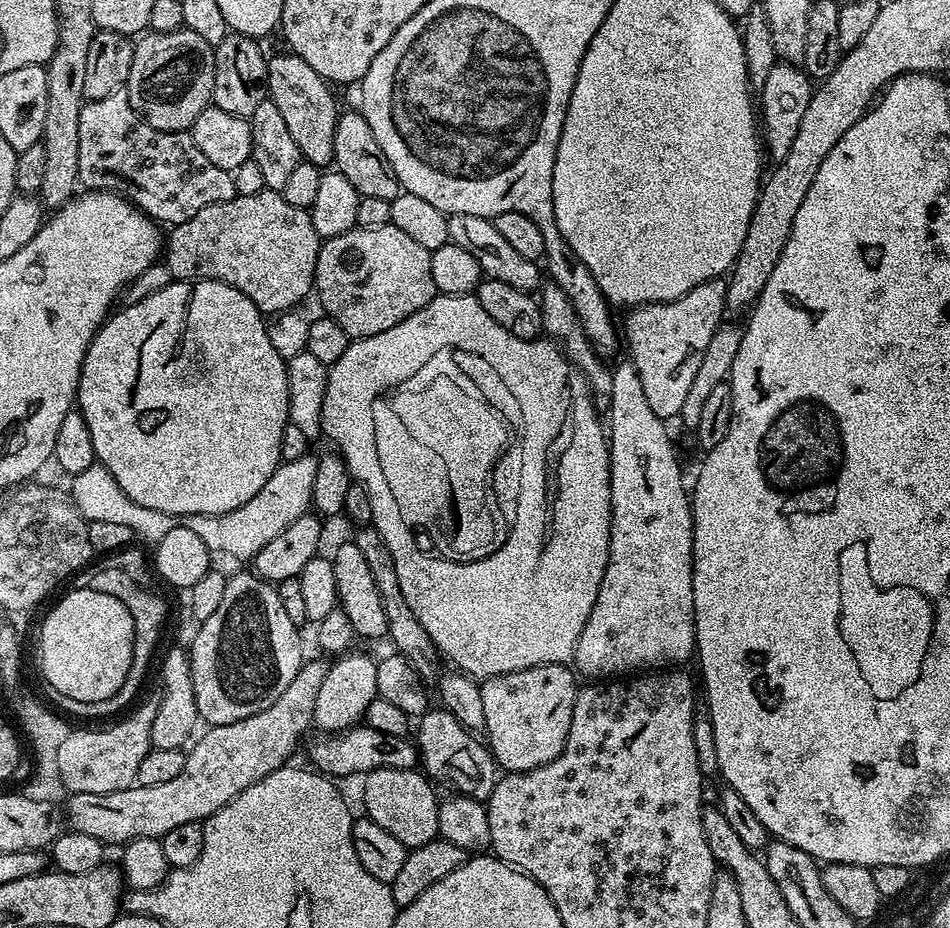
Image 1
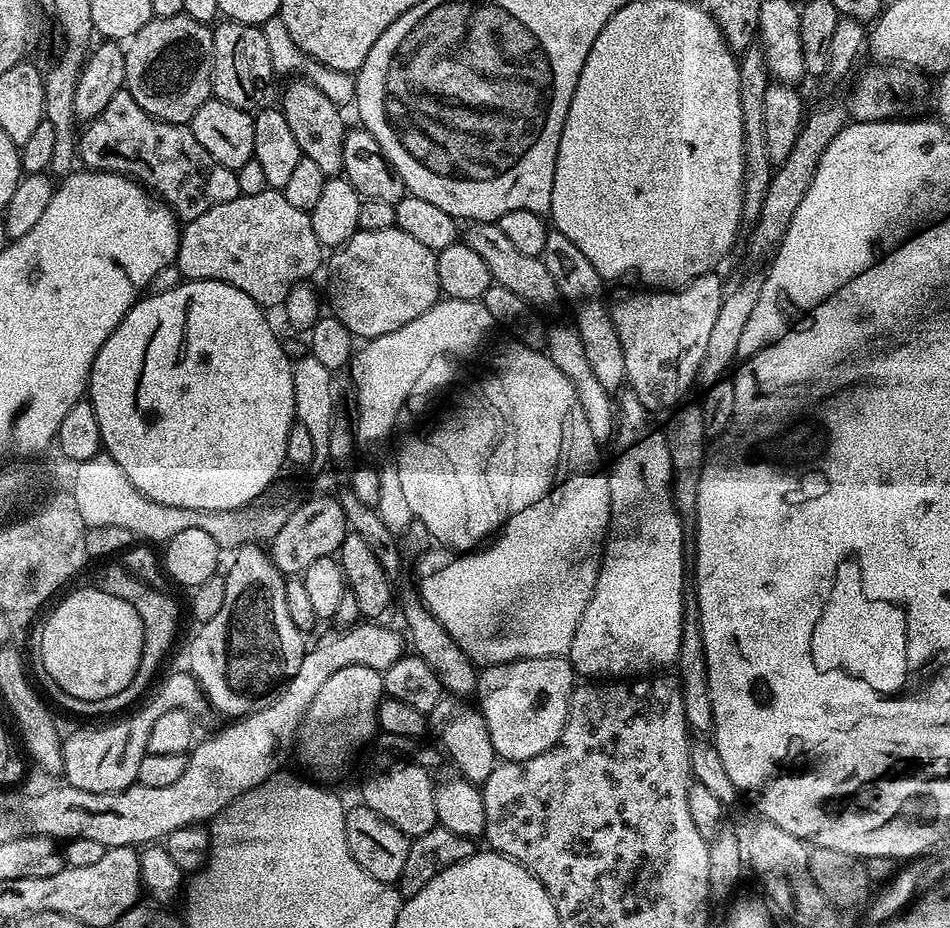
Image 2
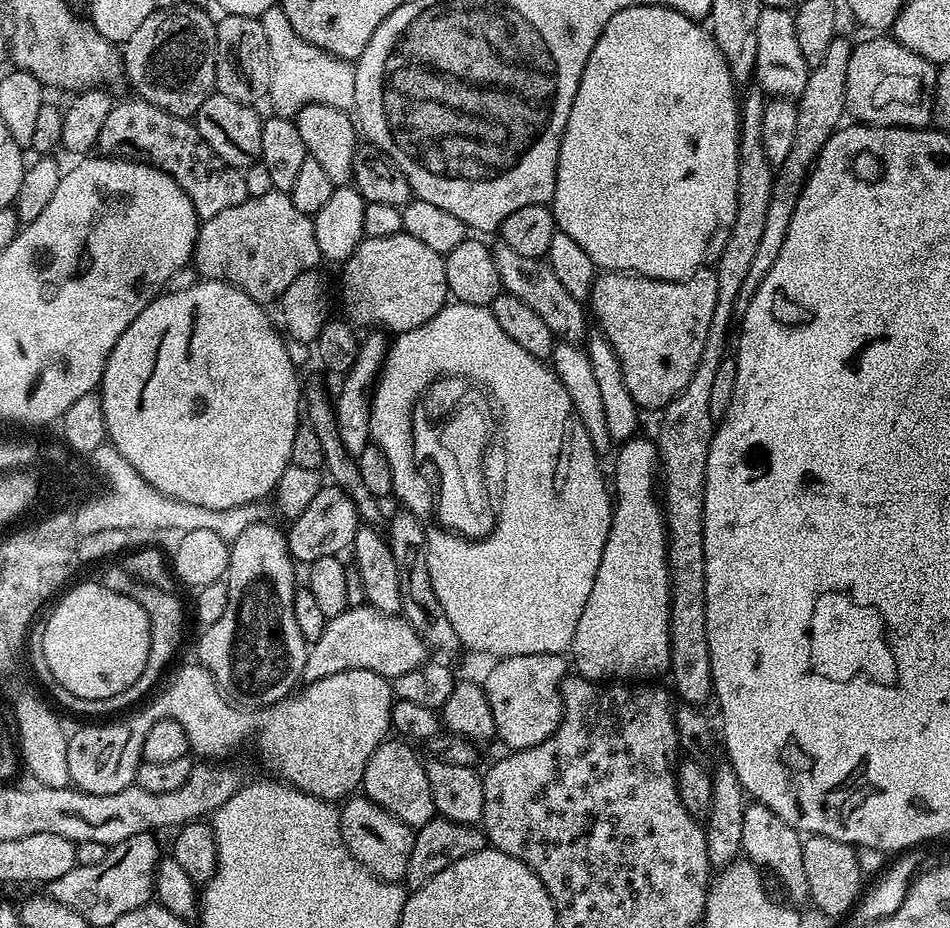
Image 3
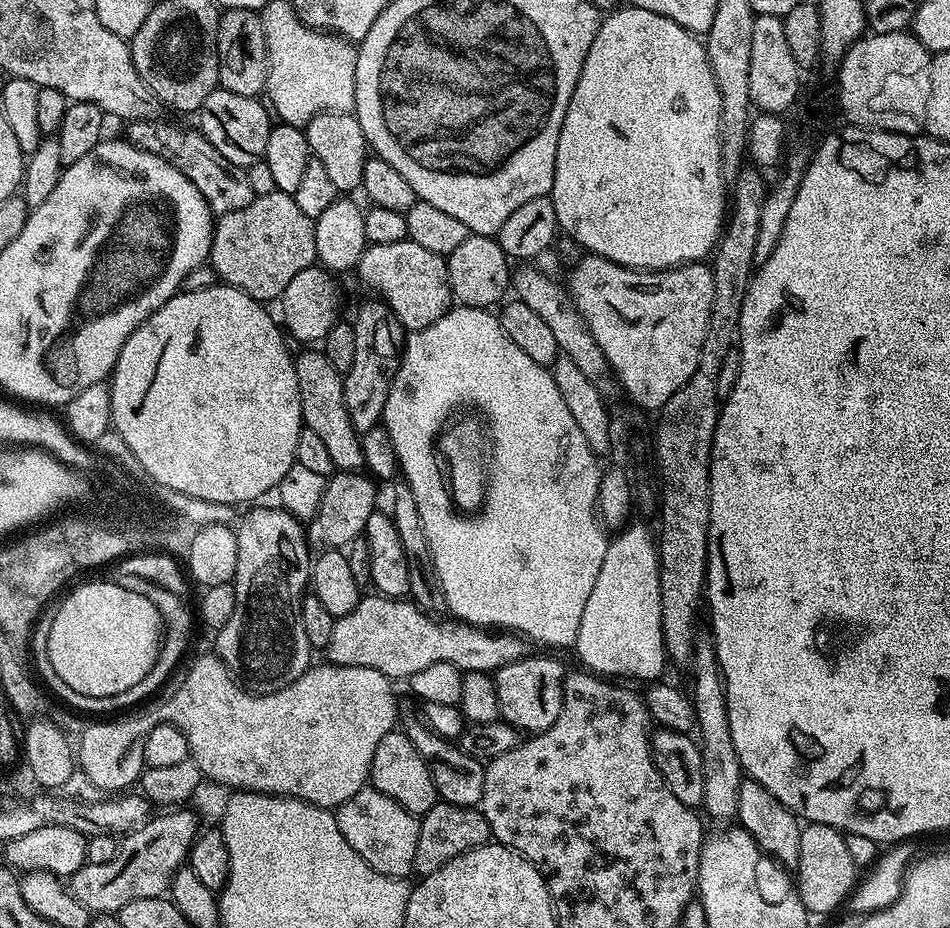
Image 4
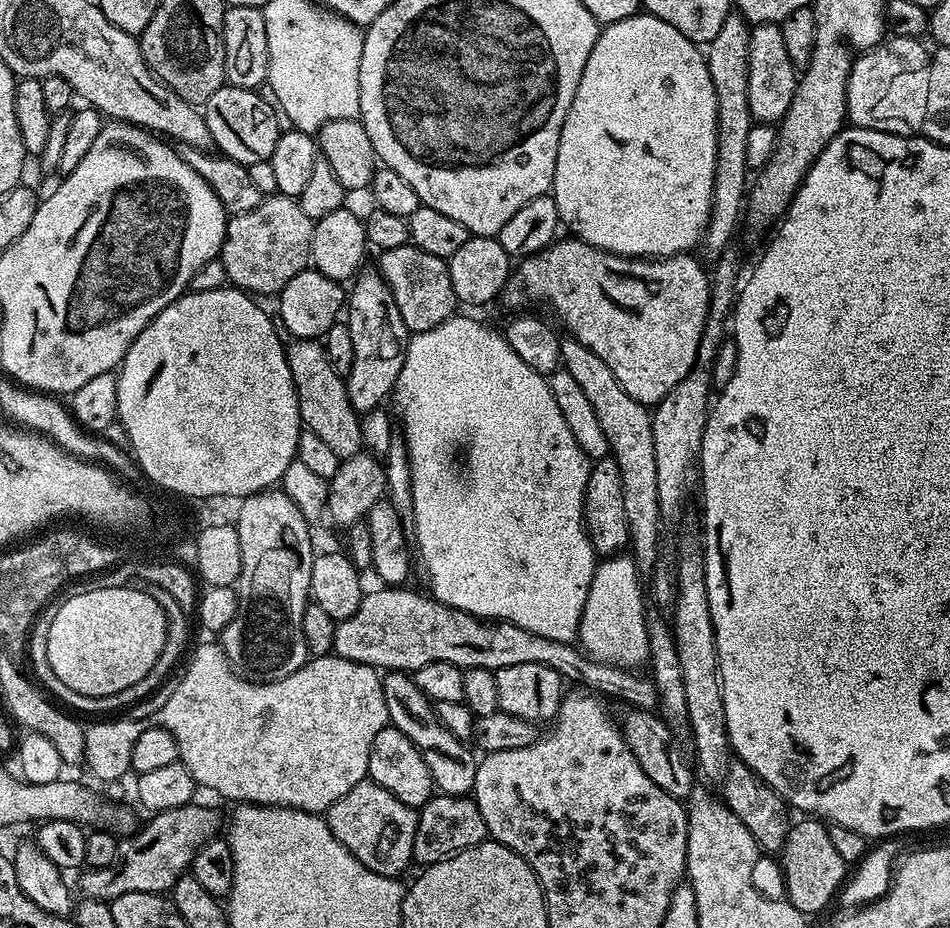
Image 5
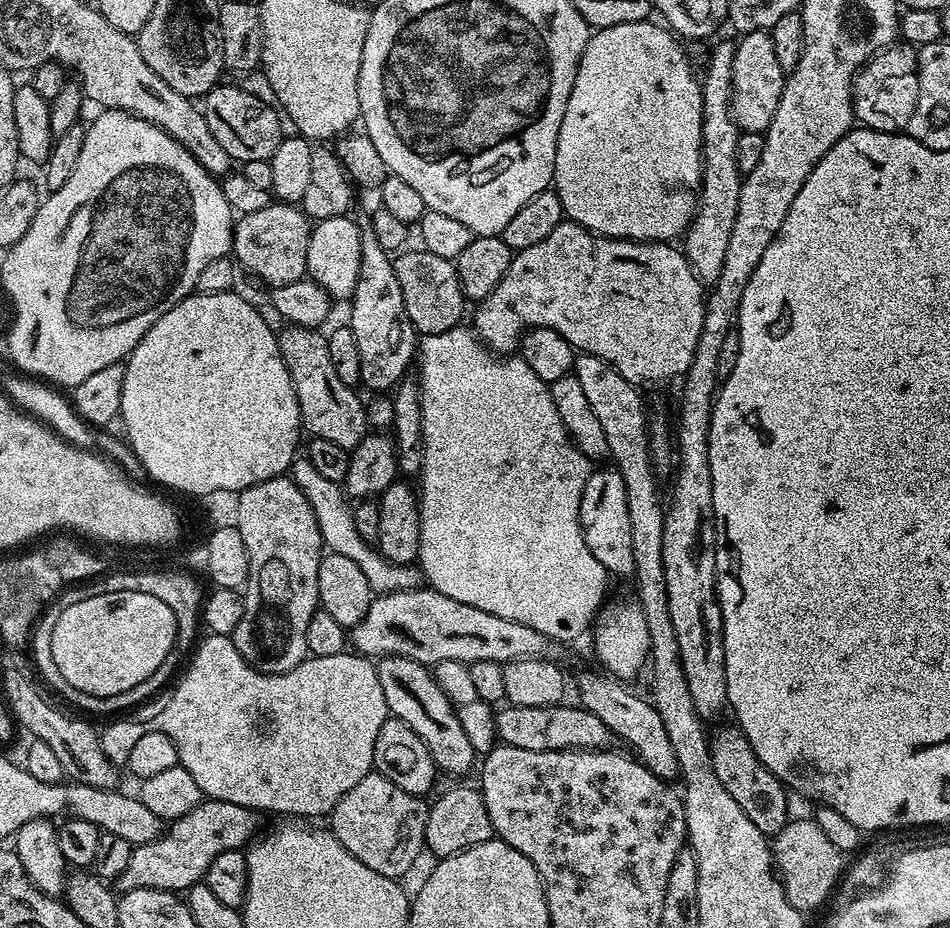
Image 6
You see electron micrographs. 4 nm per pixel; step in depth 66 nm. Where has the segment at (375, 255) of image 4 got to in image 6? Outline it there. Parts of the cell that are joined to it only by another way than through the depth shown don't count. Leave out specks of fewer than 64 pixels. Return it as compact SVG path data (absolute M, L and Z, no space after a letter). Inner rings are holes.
M423 250L408 251L401 251L394 260L408 321L421 337L442 334L457 327L461 323L460 315L464 312L466 301L462 294L462 286L458 282L455 263Z

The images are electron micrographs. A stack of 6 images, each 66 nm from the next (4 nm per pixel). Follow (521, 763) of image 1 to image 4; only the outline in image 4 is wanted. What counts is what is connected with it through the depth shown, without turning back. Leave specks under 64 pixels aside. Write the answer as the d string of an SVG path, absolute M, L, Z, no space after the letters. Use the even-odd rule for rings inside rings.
M529 654L518 662L510 662L496 669L494 679L500 720L524 734L544 732L550 726L554 726L564 701L565 675L566 668L563 668L558 661L535 654Z

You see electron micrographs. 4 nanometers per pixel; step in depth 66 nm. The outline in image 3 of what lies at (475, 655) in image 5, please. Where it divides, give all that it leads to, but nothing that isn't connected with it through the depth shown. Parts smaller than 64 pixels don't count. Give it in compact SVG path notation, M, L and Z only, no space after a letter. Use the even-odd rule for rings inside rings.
M365 602L328 617L322 638L308 649L303 679L311 682L330 678L330 674L338 674L342 670L370 670L385 678L395 678L425 663L424 652L424 639L408 625L403 615L391 616Z

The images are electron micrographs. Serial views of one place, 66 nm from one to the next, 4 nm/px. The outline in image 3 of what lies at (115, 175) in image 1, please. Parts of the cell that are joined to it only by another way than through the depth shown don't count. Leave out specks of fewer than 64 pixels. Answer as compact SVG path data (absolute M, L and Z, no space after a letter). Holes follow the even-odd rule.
M143 98L131 99L117 99L106 114L95 145L103 155L143 162L164 172L188 196L201 221L248 199L243 171L218 158L211 146L201 140L191 119L170 114Z

